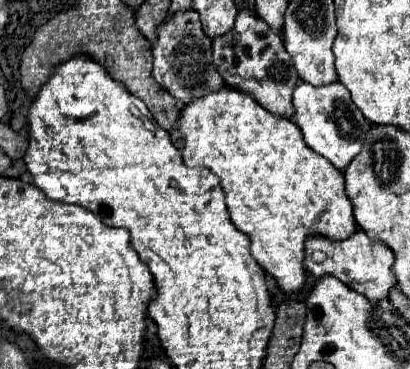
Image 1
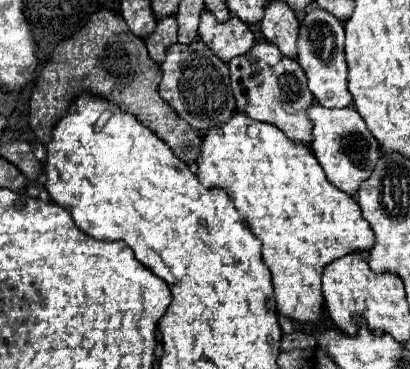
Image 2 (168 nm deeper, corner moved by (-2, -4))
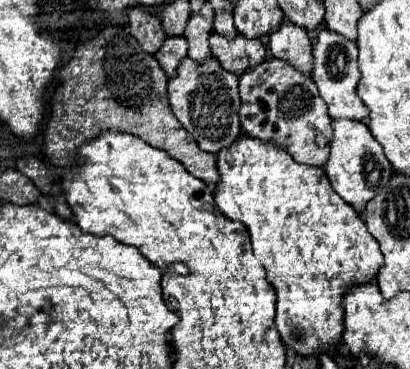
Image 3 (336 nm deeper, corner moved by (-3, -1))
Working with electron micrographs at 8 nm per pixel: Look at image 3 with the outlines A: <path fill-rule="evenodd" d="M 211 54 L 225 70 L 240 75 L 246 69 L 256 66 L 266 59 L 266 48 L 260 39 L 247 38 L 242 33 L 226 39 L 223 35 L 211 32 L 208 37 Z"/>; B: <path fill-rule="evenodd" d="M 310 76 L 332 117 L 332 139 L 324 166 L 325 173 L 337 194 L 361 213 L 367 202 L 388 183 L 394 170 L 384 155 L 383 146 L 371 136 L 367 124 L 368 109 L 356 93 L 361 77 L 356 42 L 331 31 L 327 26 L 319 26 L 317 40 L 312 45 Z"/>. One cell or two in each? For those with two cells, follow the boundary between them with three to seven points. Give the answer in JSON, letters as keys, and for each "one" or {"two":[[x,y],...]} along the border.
{"A":"one","B":{"two":[[332,118],[346,117],[366,121]]}}

